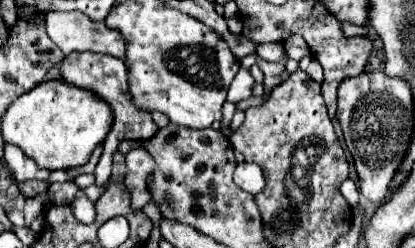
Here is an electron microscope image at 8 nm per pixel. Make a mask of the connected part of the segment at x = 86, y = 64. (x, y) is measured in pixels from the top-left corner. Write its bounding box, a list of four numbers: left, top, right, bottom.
[59,52,157,186]

